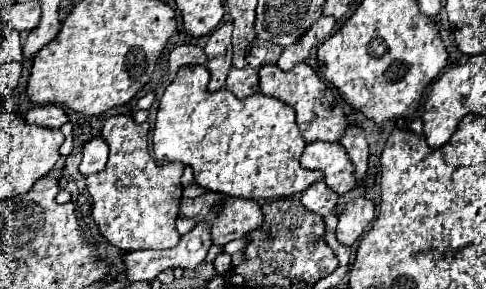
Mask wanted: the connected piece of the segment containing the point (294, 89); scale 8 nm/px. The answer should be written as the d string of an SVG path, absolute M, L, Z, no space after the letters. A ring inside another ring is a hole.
M298 63L292 71L282 71L276 65L264 65L260 69L260 91L270 97L278 97L280 101L292 105L298 115L298 127L306 143L314 141L340 141L348 121L342 107L336 101L336 95L328 85L316 75L316 71L306 65Z

